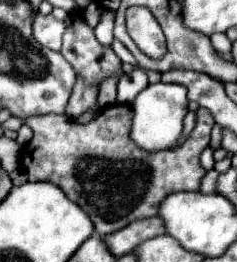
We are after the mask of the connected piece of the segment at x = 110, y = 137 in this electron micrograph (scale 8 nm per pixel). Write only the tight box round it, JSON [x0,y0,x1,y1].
[22,105,214,235]

